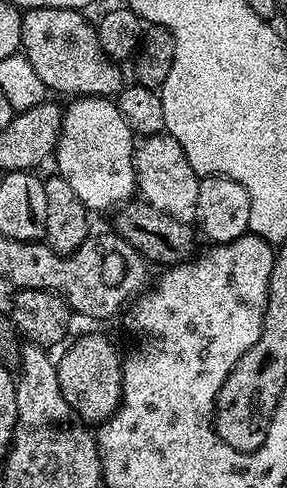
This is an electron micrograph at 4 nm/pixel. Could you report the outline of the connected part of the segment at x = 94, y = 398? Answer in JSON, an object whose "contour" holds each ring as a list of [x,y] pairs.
{"contour":[[[87,332],[77,337],[71,349],[63,357],[58,357],[57,382],[61,382],[61,394],[80,421],[88,420],[83,422],[98,426],[118,410],[123,398],[123,361],[124,357],[121,352],[119,356],[114,342],[99,332]]]}

